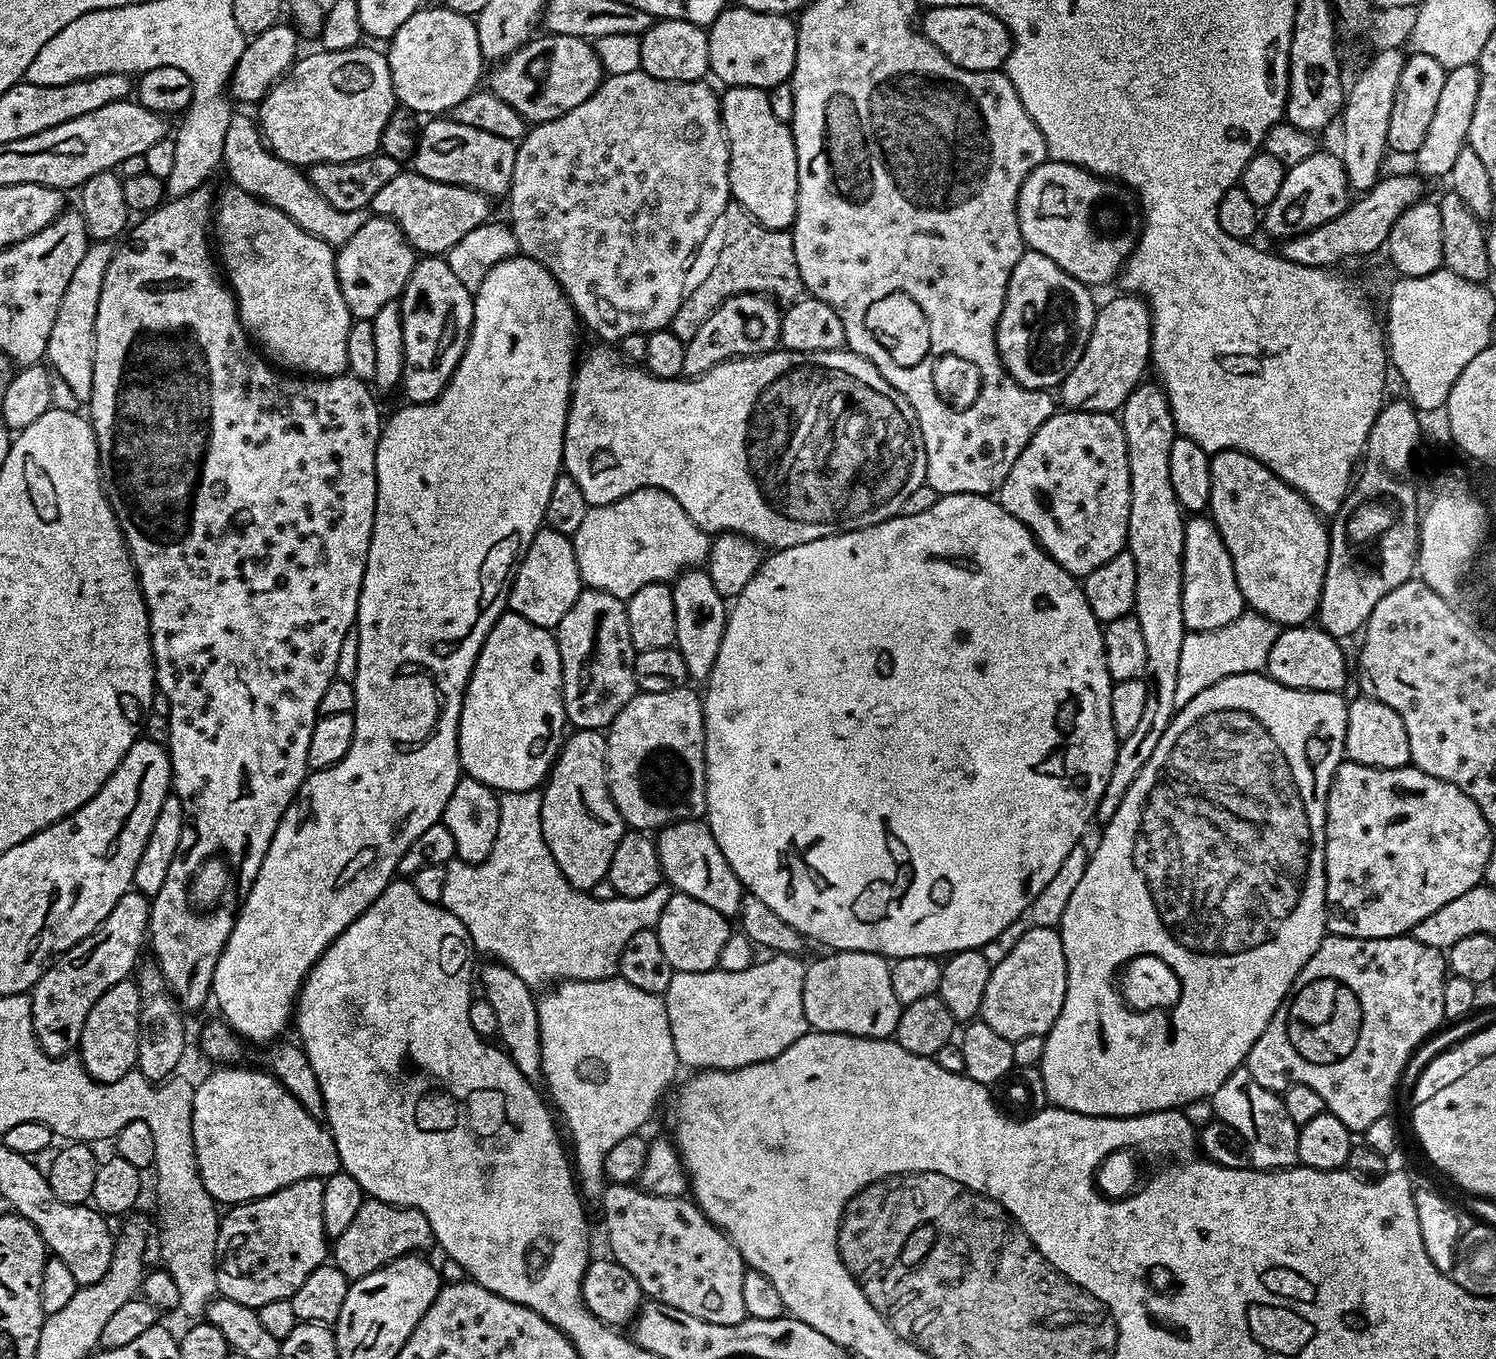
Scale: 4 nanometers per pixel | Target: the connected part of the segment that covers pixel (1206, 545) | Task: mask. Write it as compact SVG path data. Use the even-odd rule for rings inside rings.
M1196 514L1184 525L1184 585L1182 586L1182 614L1185 629L1209 632L1230 626L1246 611L1238 578L1234 576L1234 562L1216 524L1204 514Z

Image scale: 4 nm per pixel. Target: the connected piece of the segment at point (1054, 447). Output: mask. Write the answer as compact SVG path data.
M1057 410L1030 438L1018 462L1010 466L1006 482L998 489L1000 505L1029 528L1037 544L1071 576L1083 578L1110 562L1128 543L1130 522L1130 466L1124 427L1111 412Z

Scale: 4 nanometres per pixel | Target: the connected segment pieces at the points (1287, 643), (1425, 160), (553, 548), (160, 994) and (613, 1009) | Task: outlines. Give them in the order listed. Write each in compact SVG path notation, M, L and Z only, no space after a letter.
M1288 626L1279 631L1274 646L1268 655L1267 675L1277 680L1282 686L1297 688L1303 692L1338 692L1343 693L1348 684L1348 660L1344 657L1345 645L1318 626Z
M1475 63L1458 66L1444 73L1442 91L1438 98L1438 106L1434 106L1434 118L1430 118L1430 127L1426 130L1426 138L1422 138L1422 146L1414 154L1415 171L1421 177L1440 176L1447 178L1458 154L1468 143L1470 122L1474 118L1474 105L1478 103L1480 89L1480 69Z
M544 526L537 532L526 554L516 565L512 589L508 595L508 608L522 614L526 622L534 622L534 626L552 630L558 622L562 622L566 610L574 606L581 590L582 581L571 539L558 530Z
M148 962L148 965L142 968L134 976L140 991L140 1041L135 1071L141 1072L147 1080L163 1082L179 1069L176 1067L184 1056L184 1019L186 1016L180 1003L168 989L166 978L160 973L155 963Z
M620 975L607 976L604 980L562 980L559 981L543 997L539 997L536 1009L538 1010L538 1026L540 1027L540 1045L542 1046L542 1080L548 1083L548 1088L552 1091L552 1098L560 1107L560 1112L564 1115L564 1122L572 1134L572 1160L576 1173L578 1187L583 1199L587 1202L603 1201L604 1191L607 1188L608 1180L604 1174L605 1158L610 1150L622 1142L622 1138L635 1136L641 1131L640 1127L651 1118L656 1112L656 1103L664 1096L664 1091L668 1088L668 1083L676 1076L678 1061L674 1054L674 1038L670 1038L670 1018L666 1018L666 1006L663 995L646 990L638 990L638 986L630 986Z

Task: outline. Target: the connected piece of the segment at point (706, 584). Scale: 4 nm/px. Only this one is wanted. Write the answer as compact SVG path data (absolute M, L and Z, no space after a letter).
M703 567L689 568L680 573L670 584L674 598L675 647L686 658L686 670L693 681L707 681L714 670L714 658L718 658L718 646L722 646L722 634L726 634L729 605L726 597L718 594L710 574Z

